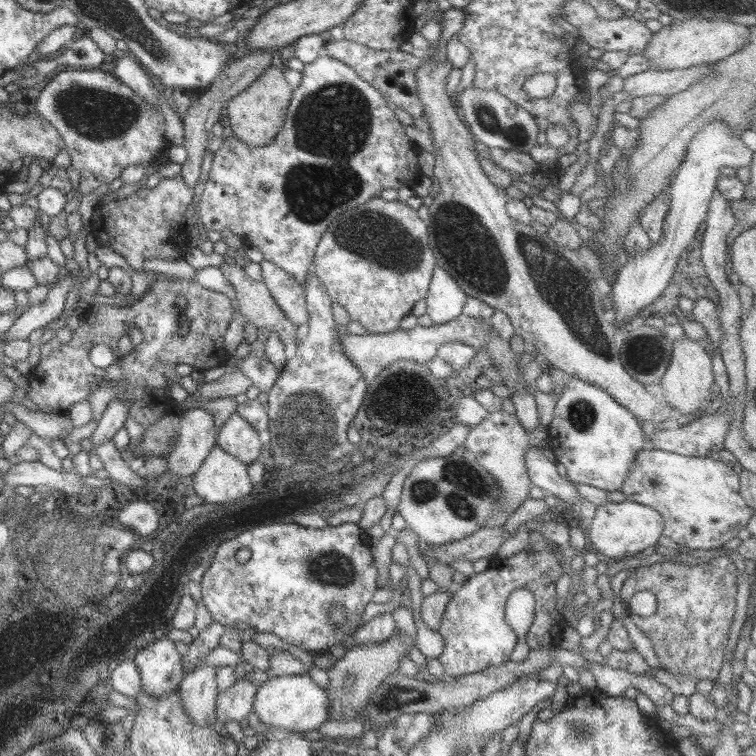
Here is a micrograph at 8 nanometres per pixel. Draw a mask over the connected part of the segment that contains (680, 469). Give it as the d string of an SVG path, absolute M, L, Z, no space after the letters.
M645 447L635 454L634 462L628 475L625 475L619 492L625 496L625 501L648 506L660 514L663 520L661 536L667 537L677 546L696 552L721 548L727 540L735 538L739 530L747 525L749 518L755 515L755 509L748 507L739 496L739 476L731 465L708 457L680 456Z

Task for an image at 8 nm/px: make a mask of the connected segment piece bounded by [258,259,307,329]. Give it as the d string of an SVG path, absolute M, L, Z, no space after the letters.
M262 259L258 262L261 268L262 283L272 296L275 304L281 309L287 320L300 329L307 323L307 310L305 310L304 288L290 274L278 266Z

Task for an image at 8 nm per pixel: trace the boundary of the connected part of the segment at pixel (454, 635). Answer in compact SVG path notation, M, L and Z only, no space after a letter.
M529 531L528 550L518 551L516 554L506 558L495 559L485 571L474 573L469 578L467 577L463 584L451 594L443 614L439 618L436 630L442 636L444 644L441 654L438 656L438 661L443 667L445 678L449 679L480 672L484 668L497 666L508 661L508 653L513 650L517 642L517 636L505 623L503 608L507 597L515 589L528 590L534 596L535 610L533 612L533 620L523 636L528 648L531 651L541 650L541 648L547 648L555 640L559 630L555 632L553 624L561 617L559 604L555 598L555 582L563 571L553 554L553 549L557 546L549 545L555 544L545 539L538 532Z

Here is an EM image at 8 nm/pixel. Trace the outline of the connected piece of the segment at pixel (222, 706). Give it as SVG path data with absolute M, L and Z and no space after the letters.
M248 676L236 680L229 688L222 690L215 701L216 722L224 724L229 721L240 722L252 713L253 696L257 686L249 682Z

